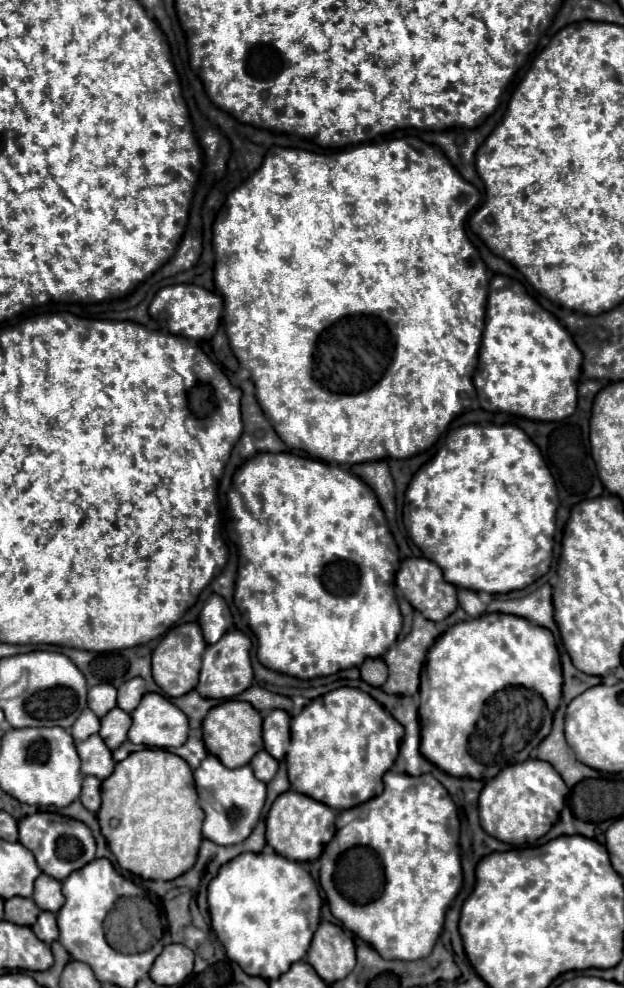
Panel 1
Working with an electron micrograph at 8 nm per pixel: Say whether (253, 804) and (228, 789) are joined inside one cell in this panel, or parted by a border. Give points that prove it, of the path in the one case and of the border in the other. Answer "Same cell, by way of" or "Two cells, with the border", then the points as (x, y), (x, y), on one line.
Same cell, by way of (241, 799)

